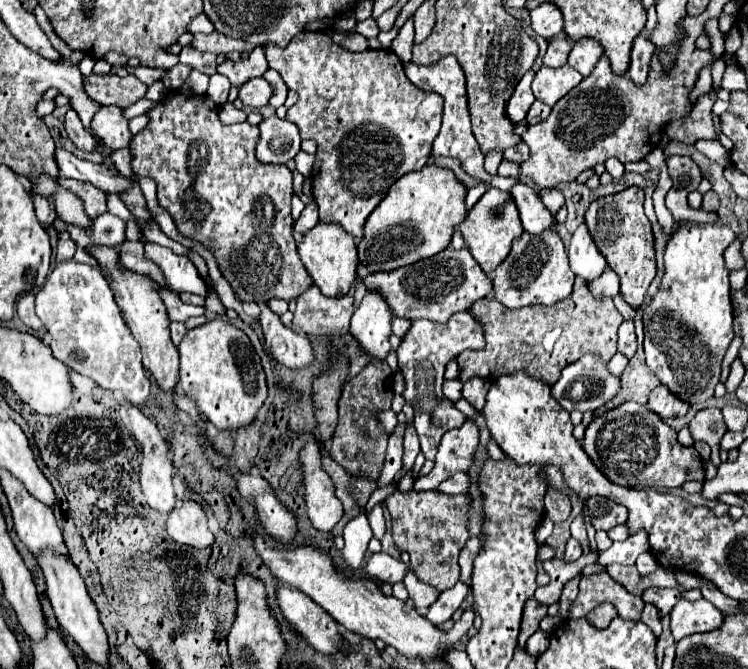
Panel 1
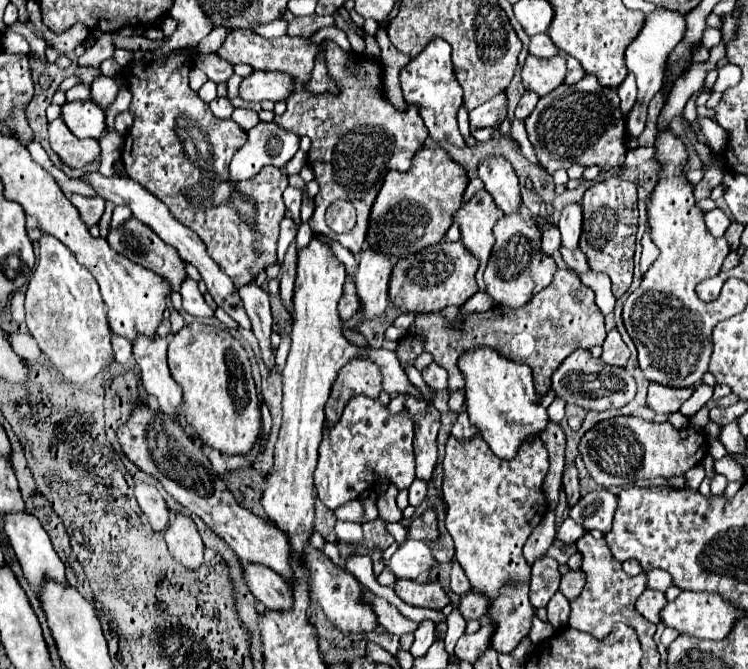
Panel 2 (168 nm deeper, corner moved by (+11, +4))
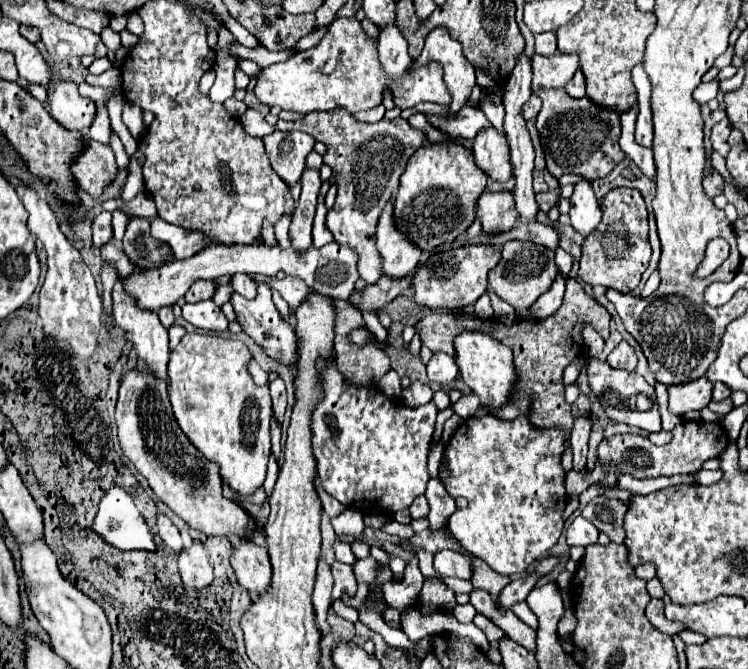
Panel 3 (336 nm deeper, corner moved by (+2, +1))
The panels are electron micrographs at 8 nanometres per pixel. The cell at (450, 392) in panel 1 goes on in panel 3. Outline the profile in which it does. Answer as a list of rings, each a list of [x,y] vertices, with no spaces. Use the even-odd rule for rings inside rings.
[[[434,353],[434,357],[428,361],[426,369],[428,369],[428,379],[434,383],[440,383],[440,385],[450,385],[458,375],[458,365],[456,365],[454,357],[450,357],[446,353]]]

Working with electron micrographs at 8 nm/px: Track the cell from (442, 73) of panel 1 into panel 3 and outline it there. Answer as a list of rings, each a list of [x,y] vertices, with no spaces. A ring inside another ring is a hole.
[[[436,27],[434,31],[428,33],[424,51],[422,51],[422,55],[414,61],[414,65],[416,65],[416,67],[422,67],[422,65],[426,65],[426,63],[430,63],[430,61],[436,61],[436,63],[442,65],[442,69],[444,69],[444,83],[446,83],[446,87],[448,87],[448,91],[450,91],[450,95],[452,95],[452,103],[448,103],[448,105],[422,103],[422,105],[416,105],[416,107],[412,107],[412,109],[404,109],[404,111],[402,111],[402,117],[404,117],[404,119],[408,119],[414,111],[424,111],[426,115],[440,115],[440,117],[454,115],[454,113],[458,113],[458,109],[462,109],[462,107],[466,105],[466,101],[468,101],[468,97],[470,97],[470,93],[472,93],[474,85],[476,85],[474,67],[466,61],[466,57],[462,55],[462,45],[460,45],[458,41],[454,41],[454,39],[448,35],[448,29],[446,29],[446,27]]]

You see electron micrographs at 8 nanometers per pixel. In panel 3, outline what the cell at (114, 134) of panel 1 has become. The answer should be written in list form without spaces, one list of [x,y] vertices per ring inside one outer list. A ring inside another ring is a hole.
[[[56,83],[48,93],[48,109],[52,117],[70,131],[90,129],[96,117],[96,103],[80,97],[76,83]]]

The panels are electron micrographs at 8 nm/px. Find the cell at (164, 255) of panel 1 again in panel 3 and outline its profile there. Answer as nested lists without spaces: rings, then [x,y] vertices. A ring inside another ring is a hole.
[[[198,301],[198,303],[186,303],[182,307],[182,317],[192,323],[194,327],[208,329],[208,331],[224,331],[228,329],[228,319],[220,311],[214,301]]]

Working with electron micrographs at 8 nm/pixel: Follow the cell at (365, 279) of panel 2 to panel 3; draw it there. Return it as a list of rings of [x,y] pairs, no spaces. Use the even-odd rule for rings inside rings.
[[[392,201],[386,205],[376,231],[376,245],[382,255],[382,273],[390,279],[408,277],[420,263],[422,251],[396,231],[392,221]]]

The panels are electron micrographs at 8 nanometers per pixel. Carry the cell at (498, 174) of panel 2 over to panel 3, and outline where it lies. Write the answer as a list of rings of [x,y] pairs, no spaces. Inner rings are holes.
[[[484,129],[472,143],[476,165],[496,183],[506,183],[512,177],[510,149],[506,137],[496,129]]]

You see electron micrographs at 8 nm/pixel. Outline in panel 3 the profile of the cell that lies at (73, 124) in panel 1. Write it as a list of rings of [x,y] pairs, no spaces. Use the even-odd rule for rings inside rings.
[[[84,135],[84,147],[74,155],[70,171],[76,183],[86,193],[98,197],[104,191],[104,187],[116,177],[118,165],[114,161],[110,145],[104,145]]]

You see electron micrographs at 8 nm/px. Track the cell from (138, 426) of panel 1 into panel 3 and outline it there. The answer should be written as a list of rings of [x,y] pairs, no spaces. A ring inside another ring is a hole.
[[[158,511],[158,515],[156,515],[156,525],[158,525],[158,535],[162,537],[162,541],[164,541],[170,549],[174,549],[176,553],[180,553],[180,549],[182,549],[182,537],[180,537],[178,527],[170,521],[170,517],[166,517],[166,513]]]

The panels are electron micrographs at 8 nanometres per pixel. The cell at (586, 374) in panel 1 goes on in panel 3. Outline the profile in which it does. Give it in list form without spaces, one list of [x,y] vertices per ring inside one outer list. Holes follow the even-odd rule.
[[[592,357],[586,359],[586,375],[588,375],[592,395],[600,397],[600,403],[612,421],[636,425],[636,427],[646,429],[646,431],[660,431],[662,429],[654,387],[650,387],[642,375],[612,369],[606,361],[592,359]]]

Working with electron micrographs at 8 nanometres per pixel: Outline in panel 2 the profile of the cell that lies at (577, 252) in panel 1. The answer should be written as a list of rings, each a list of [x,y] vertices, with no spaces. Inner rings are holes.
[[[579,202],[567,204],[559,218],[559,230],[561,230],[561,244],[569,250],[575,250],[579,246],[581,236],[581,224],[583,224],[583,208]]]

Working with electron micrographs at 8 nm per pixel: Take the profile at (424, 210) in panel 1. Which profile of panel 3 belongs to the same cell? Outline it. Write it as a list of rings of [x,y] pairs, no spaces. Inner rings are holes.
[[[436,143],[420,147],[400,177],[400,191],[394,199],[396,229],[418,249],[430,251],[454,241],[474,221],[474,207],[488,177],[476,167],[472,151],[460,143]]]

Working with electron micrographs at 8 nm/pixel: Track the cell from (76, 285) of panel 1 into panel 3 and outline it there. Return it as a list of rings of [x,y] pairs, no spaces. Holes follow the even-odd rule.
[[[22,187],[20,193],[22,193],[22,203],[30,213],[28,229],[44,243],[44,249],[48,253],[48,271],[40,287],[40,307],[38,307],[38,317],[42,319],[44,333],[54,341],[62,341],[78,355],[78,359],[86,361],[94,355],[98,347],[98,337],[102,327],[100,319],[104,313],[96,281],[88,265],[84,263],[80,251],[60,231],[58,219],[48,207],[48,203],[34,189]]]

